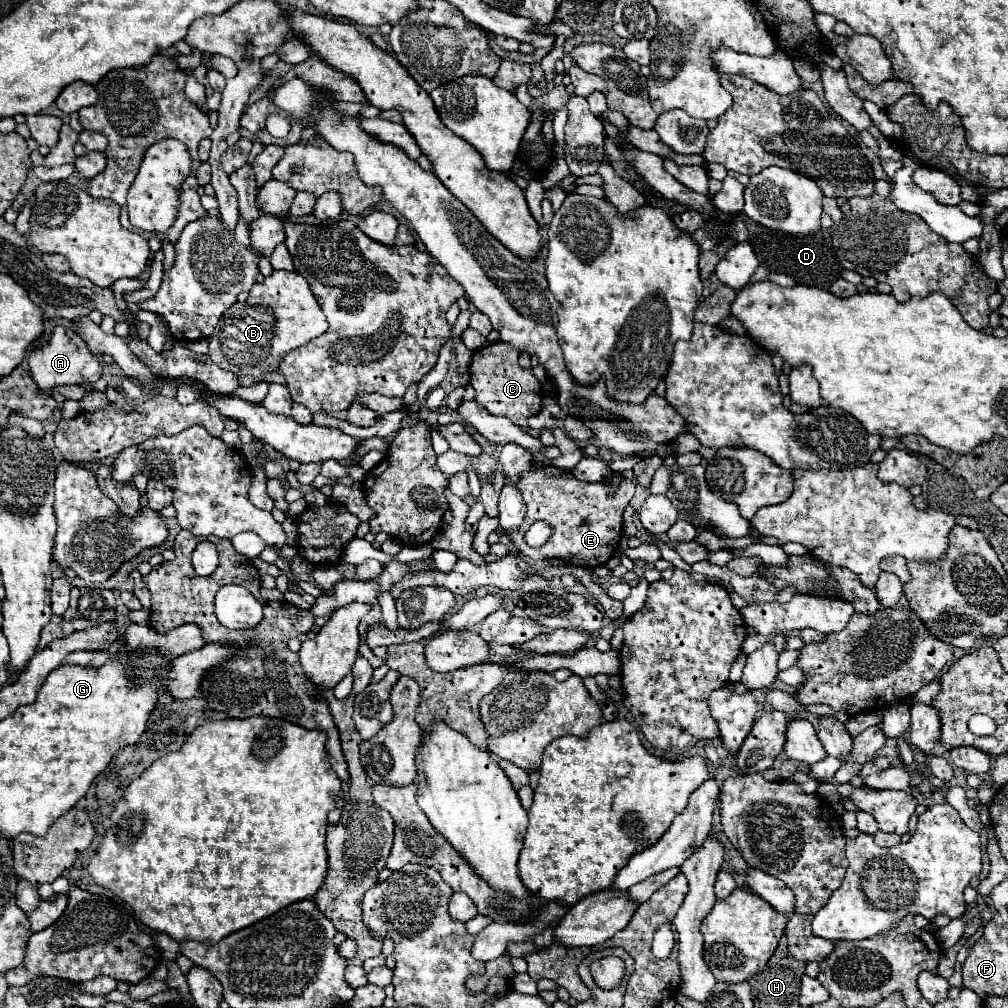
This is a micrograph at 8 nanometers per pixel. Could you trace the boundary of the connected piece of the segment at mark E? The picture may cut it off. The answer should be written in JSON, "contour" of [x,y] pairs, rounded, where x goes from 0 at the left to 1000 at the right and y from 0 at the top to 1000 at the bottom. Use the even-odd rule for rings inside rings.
{"contour":[[[502,440],[496,450],[496,460],[500,464],[502,476],[512,476],[516,472],[514,484],[522,498],[522,514],[516,520],[510,530],[504,530],[510,542],[516,550],[528,556],[544,556],[544,554],[556,554],[563,560],[579,562],[579,563],[591,563],[601,560],[615,542],[615,530],[617,530],[617,508],[623,502],[623,498],[629,492],[629,478],[619,476],[611,490],[603,490],[605,482],[599,478],[575,478],[565,468],[556,464],[532,464],[528,462],[528,452],[524,446],[520,446],[514,440]],[[530,518],[542,518],[548,524],[548,532],[544,534],[542,542],[526,544],[520,538],[520,530]]]}

